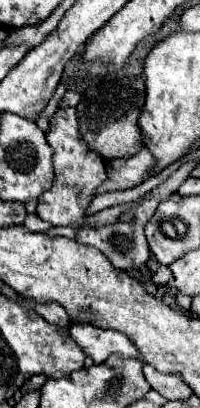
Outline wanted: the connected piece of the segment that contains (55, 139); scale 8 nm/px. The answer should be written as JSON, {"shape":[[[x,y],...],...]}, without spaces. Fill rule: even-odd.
{"shape":[[[73,107],[59,109],[49,119],[49,131],[45,133],[49,145],[55,149],[53,165],[55,165],[55,181],[53,187],[39,197],[37,215],[53,225],[73,225],[83,223],[85,209],[93,199],[93,191],[107,179],[105,175],[105,161],[97,153],[93,153],[79,137],[77,115]]]}

